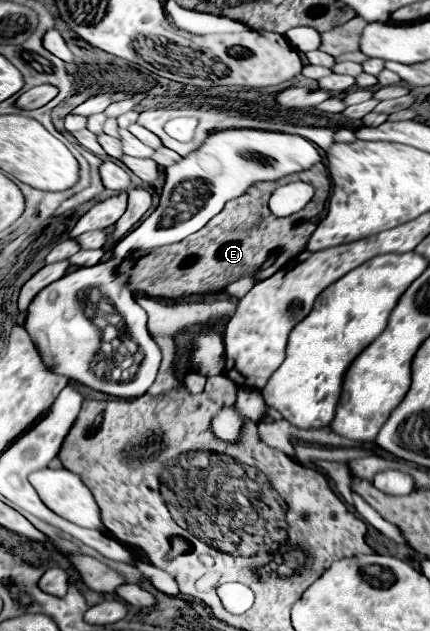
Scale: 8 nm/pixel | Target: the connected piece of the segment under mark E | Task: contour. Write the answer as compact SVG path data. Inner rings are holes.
M317 163L317 169L307 169L301 173L293 173L273 183L257 183L243 197L233 199L225 205L225 209L215 215L201 231L183 239L181 243L157 249L155 265L149 261L139 261L137 267L129 275L131 291L143 291L151 297L165 299L183 299L189 295L215 295L223 291L229 283L251 275L255 281L263 281L271 277L275 271L283 269L293 257L305 251L305 245L311 233L317 229L315 217L325 209L329 197L329 177L323 163ZM291 181L307 181L315 187L313 199L303 207L303 211L291 217L275 217L267 207L267 199L271 191L279 185Z

